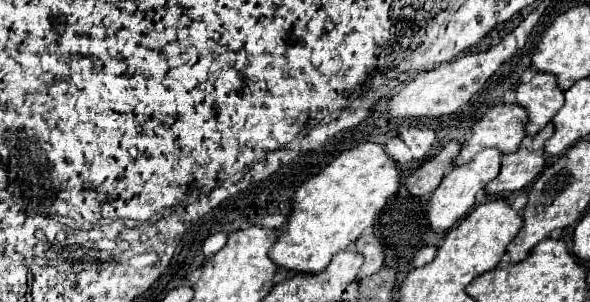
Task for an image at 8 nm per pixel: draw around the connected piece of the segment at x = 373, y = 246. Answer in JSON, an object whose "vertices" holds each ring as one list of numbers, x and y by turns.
{"vertices":[[364,233,362,237,358,237,356,251,360,251,364,255,364,265,358,273,358,279,364,279,364,277,376,273,384,265,384,245,382,245,382,241,378,241,378,237,374,233]]}

